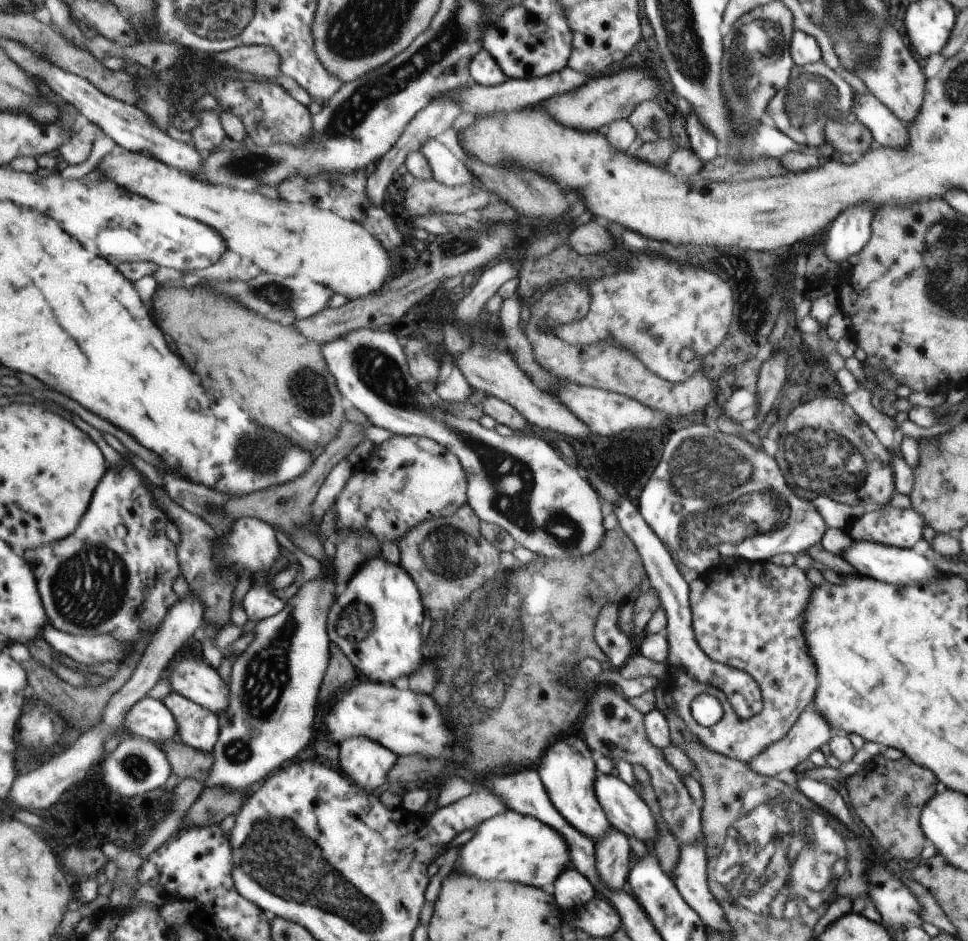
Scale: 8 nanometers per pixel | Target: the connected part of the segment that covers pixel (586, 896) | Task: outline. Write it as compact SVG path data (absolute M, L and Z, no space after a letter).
M571 866L553 883L552 895L561 911L571 913L588 903L595 892L587 879Z

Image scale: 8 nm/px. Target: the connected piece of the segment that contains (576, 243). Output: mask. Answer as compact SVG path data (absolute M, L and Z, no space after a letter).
M595 219L573 229L568 234L567 242L569 247L583 256L600 255L615 246L611 234L605 229L603 223Z

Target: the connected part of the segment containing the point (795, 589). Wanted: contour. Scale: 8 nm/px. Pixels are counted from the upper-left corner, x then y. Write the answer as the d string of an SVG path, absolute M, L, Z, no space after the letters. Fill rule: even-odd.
M769 561L760 563L734 562L725 573L708 570L688 584L692 629L695 631L696 641L699 643L701 650L713 662L725 663L745 670L760 687L762 704L760 713L743 721L735 714L721 690L689 678L683 667L678 666L677 669L668 667L666 674L660 676L663 680L659 683L663 683L664 687L672 694L676 711L687 728L694 734L693 738L709 750L747 764L753 758L759 756L769 745L783 739L785 734L799 720L800 714L811 705L819 684L815 662L813 662L813 658L811 658L811 654L805 646L803 636L803 618L809 605L810 596L811 582L801 569L798 569L794 564L789 567L780 567ZM700 694L711 695L722 706L720 725L704 727L691 716L690 704Z

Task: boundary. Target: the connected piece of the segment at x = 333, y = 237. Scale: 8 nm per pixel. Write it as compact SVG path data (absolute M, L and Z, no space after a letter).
M139 151L121 152L118 155L107 153L94 168L103 176L101 179L116 182L122 190L150 198L153 202L168 205L183 216L208 224L218 230L227 243L228 250L251 258L263 272L280 277L307 276L311 280L342 294L348 301L379 293L383 282L393 272L387 248L379 240L367 236L367 232L357 221L343 218L332 209L322 209L311 203L286 201L277 197L271 199L257 191L239 190L230 186L214 185L169 166L157 157Z

